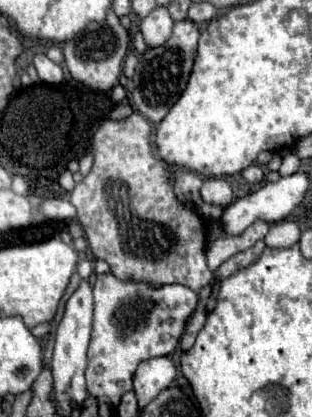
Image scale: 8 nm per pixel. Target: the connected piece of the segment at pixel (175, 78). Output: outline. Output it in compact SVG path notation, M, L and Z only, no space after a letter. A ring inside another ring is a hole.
M183 19L183 21L175 21L173 35L163 45L147 47L141 53L139 63L135 67L135 75L133 75L133 85L135 85L133 103L135 103L137 111L141 111L149 121L159 123L167 115L171 105L183 93L183 89L189 81L193 61L195 61L197 41L199 41L199 29L195 27L193 21Z

